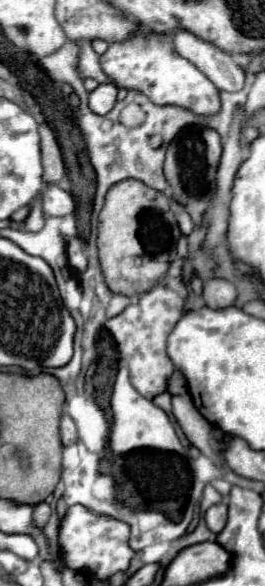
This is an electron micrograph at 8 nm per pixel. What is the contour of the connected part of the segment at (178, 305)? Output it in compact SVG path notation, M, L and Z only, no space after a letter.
M182 235L177 241L176 251L177 257L170 263L170 269L160 279L160 283L152 291L144 293L136 301L136 305L130 305L120 315L106 321L106 329L116 339L116 345L118 345L122 359L128 361L130 381L132 381L134 389L146 399L154 399L156 395L164 393L168 387L168 379L174 371L174 363L166 355L166 339L172 333L174 325L180 321L180 317L186 313L188 291L182 281L183 259L188 253L186 236Z

